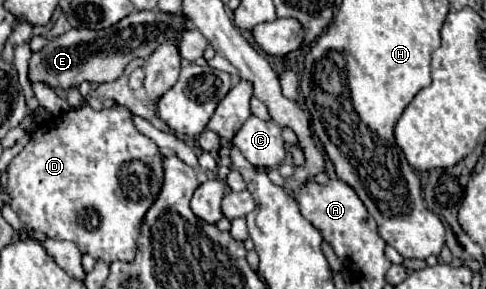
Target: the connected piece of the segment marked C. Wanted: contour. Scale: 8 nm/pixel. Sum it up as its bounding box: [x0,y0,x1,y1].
[231,116,285,168]

